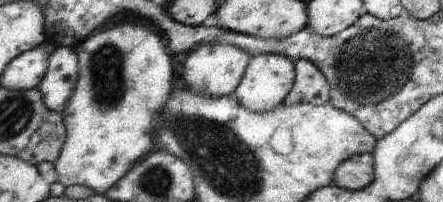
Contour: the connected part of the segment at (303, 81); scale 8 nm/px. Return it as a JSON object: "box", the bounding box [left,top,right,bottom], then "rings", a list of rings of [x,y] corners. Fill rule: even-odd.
{"box":[284,60,330,106],"rings":[[[309,60],[295,62],[295,82],[293,90],[284,100],[284,106],[310,103],[323,105],[330,100],[330,86],[319,68]]]}

